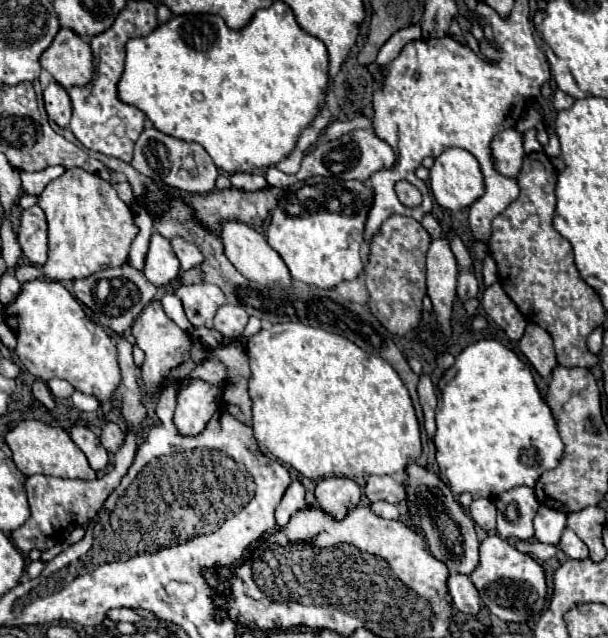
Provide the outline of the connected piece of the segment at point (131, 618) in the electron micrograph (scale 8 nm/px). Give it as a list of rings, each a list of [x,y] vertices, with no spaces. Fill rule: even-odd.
[[[115,608],[115,610],[109,610],[107,612],[107,618],[115,620],[115,622],[139,622],[141,616],[131,610],[131,608]]]

